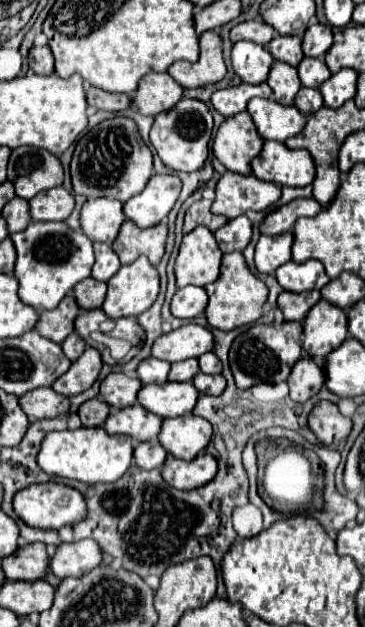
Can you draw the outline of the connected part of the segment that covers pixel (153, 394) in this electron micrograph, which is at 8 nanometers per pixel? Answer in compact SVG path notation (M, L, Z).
M165 382L143 386L137 402L161 418L175 418L193 412L197 398L199 390L193 382Z

